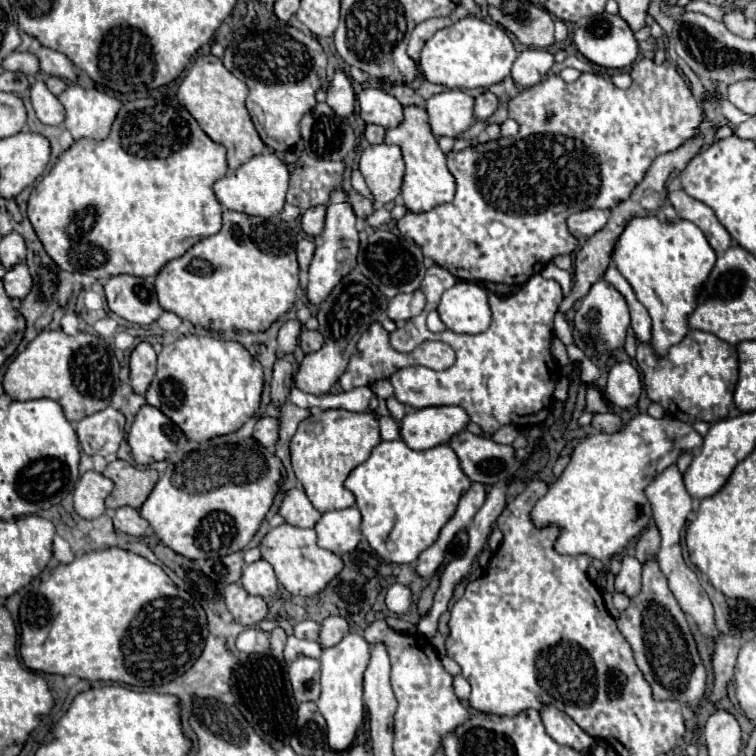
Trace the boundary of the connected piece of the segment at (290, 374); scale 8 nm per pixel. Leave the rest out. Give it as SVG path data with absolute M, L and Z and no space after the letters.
M278 360L274 364L274 378L272 378L272 402L284 404L288 392L294 384L294 366L290 360Z

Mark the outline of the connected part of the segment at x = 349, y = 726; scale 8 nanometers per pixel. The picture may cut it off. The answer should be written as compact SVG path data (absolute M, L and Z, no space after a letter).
M350 632L348 636L342 638L340 644L322 650L322 692L318 698L318 710L326 720L328 726L328 746L330 750L342 752L350 748L350 744L356 738L356 732L364 720L364 700L362 700L362 676L364 668L368 666L370 660L370 646L366 644L364 636Z

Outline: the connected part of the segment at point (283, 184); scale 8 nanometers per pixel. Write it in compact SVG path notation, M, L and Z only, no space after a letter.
M266 152L266 154L252 156L238 170L230 170L224 178L220 178L214 184L214 194L220 200L220 204L226 206L228 210L236 210L236 212L244 212L244 214L260 216L260 218L270 218L284 210L288 182L290 182L290 172L286 164L276 154Z

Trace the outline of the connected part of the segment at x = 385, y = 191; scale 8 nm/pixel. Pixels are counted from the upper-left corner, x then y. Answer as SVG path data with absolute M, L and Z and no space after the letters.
M376 144L368 146L360 158L362 176L374 194L374 200L380 204L392 202L400 194L404 178L404 160L402 152L396 146Z

